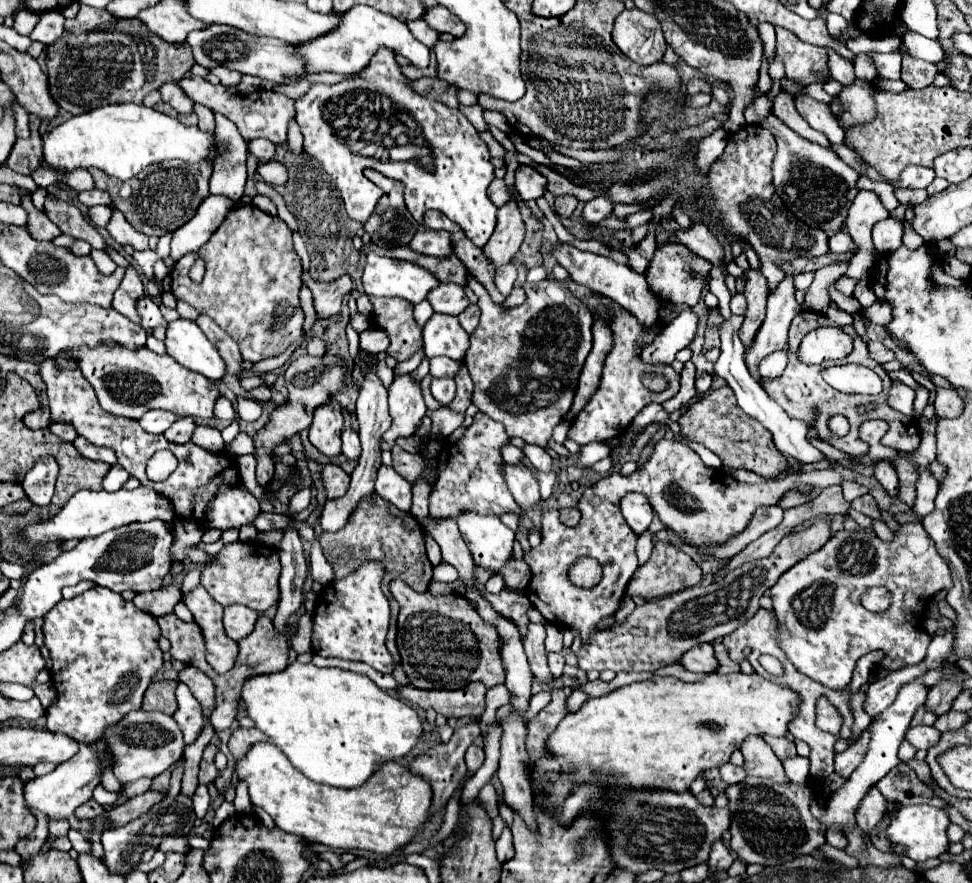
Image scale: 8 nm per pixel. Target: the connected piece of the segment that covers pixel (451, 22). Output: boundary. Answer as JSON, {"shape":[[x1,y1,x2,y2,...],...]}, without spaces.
{"shape":[[432,6,432,8,426,8,424,12,424,22,434,28,436,32,450,32,452,36,462,36,464,34,464,24,460,22,460,18,456,14,452,14,448,8,444,6]]}

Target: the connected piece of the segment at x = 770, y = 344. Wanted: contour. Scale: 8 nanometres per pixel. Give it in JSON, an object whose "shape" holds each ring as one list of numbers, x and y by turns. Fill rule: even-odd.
{"shape":[[786,276,768,296,768,310,766,310,766,320,762,322,760,330,756,332,754,340,750,346,746,346,744,360,754,376,754,380,760,380,758,366,764,356,770,352,786,348,786,336,788,336,788,326,798,314,800,304,796,302,796,286,794,286,794,276]]}

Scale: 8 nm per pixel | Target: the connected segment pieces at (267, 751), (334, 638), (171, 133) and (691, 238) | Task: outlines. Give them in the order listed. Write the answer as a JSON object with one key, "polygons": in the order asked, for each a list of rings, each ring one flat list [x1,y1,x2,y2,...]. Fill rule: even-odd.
{"polygons":[[[260,742,252,744,244,758,234,762,234,772,236,778,246,782,250,800,256,808,266,810,278,828,284,832,296,834,308,842,318,842,324,846,330,846,334,850,372,850,376,854,388,856,396,848,408,844,418,828,422,828,428,820,428,808,430,808,430,784,424,782,418,776,412,776,406,766,388,762,382,764,368,782,364,782,360,788,334,788,334,786,324,786,318,782,308,780,304,774,300,774,286,758,284,754,270,742]],[[366,562,354,574,334,582,334,594,330,594,330,588,322,590,314,610,312,648,316,654,364,662,382,674,392,672,392,656,384,646,390,622,390,606,380,590,382,574,384,568,380,564]],[[108,104,92,112,74,116,58,124,52,132,42,138,44,162,58,172,72,172,78,168,100,168,108,176,122,182,134,178,140,170,154,162,164,160,184,160,196,164,200,160,210,160,212,150,218,150,216,138,198,130,198,126,182,126,176,118,170,118,154,108,138,104]],[[692,220,692,225,686,230,674,230,674,236,680,244,694,250,698,256,704,256,712,264,722,264,722,246,718,240,708,232,708,228,698,220]]]}

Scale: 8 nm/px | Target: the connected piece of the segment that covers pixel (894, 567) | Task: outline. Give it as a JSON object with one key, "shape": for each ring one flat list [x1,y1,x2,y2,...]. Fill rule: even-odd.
{"shape":[[902,524,902,530,896,534,892,544,862,532,854,534,840,530,818,552,786,570,770,588,770,598,774,600,774,612,782,632,780,646,786,656,802,674,826,684,828,688,840,690,850,682,858,658,866,652,884,650,888,660,896,662,896,670,922,662,930,644,930,634,922,634,918,628,920,616,924,614,924,606,930,598,944,588,952,588,952,574,944,558,938,554,932,538,926,534,922,524],[874,586,884,586,890,592,892,604,884,612,870,612,860,602,860,596]]}

